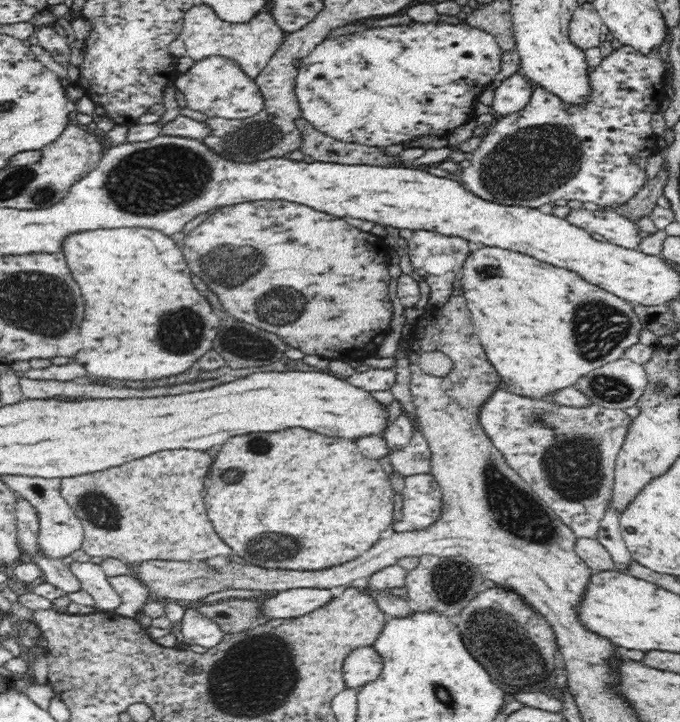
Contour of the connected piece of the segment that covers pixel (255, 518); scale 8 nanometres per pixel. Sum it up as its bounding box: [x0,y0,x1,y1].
[203,428,396,571]

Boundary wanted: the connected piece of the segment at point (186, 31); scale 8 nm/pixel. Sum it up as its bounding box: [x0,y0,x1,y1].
[179,3,284,79]

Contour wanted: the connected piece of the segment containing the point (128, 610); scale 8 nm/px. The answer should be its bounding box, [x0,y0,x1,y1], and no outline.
[109,575,154,618]

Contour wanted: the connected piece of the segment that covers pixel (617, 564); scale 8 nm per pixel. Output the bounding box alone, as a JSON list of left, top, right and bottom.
[597,504,633,573]

